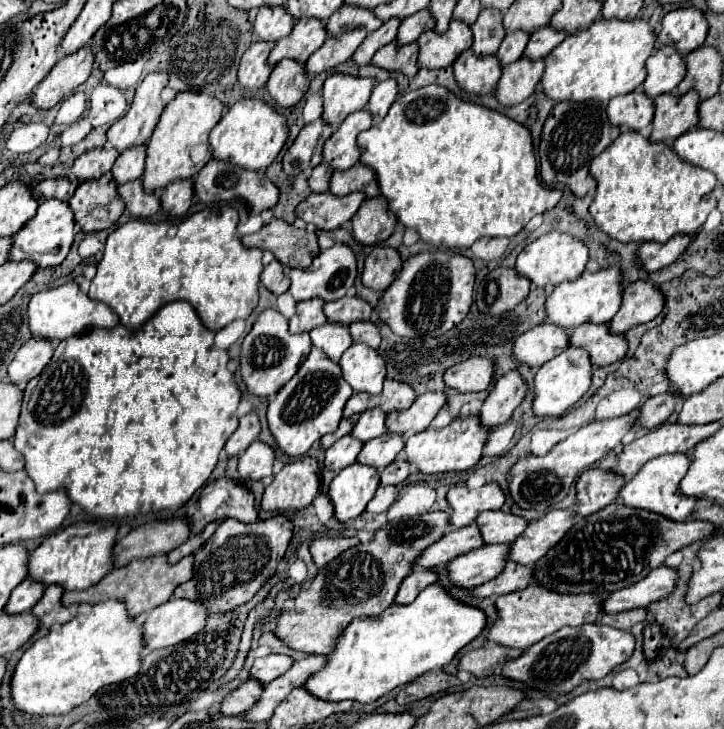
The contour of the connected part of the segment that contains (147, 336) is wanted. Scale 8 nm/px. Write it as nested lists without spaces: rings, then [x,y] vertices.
[[[177,300],[169,302],[163,308],[159,308],[141,328],[131,330],[123,324],[117,324],[115,328],[95,328],[91,332],[85,332],[83,336],[71,336],[67,340],[61,340],[55,348],[55,354],[51,362],[45,366],[43,374],[39,376],[37,386],[33,388],[31,396],[25,396],[23,410],[19,418],[19,428],[15,432],[13,444],[25,458],[25,470],[31,476],[31,480],[37,486],[37,492],[51,492],[55,488],[67,488],[67,494],[73,502],[77,502],[87,514],[95,518],[125,518],[125,516],[137,516],[147,514],[153,510],[177,510],[183,506],[195,490],[199,490],[207,478],[211,476],[219,452],[223,450],[227,438],[235,432],[239,420],[235,418],[235,410],[241,400],[241,392],[233,380],[233,374],[227,370],[229,354],[227,350],[215,348],[215,332],[207,330],[203,322],[199,320],[195,308],[189,302]]]

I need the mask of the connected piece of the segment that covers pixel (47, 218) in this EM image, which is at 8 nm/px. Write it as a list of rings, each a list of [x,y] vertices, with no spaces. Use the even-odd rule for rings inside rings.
[[[57,198],[43,200],[37,210],[37,216],[31,218],[13,238],[9,260],[35,260],[41,268],[59,266],[69,254],[73,238],[75,238],[75,218],[71,206]]]

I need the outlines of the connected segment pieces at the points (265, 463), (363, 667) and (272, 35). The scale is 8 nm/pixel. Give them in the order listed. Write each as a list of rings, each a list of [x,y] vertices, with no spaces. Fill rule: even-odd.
[[[255,440],[241,456],[239,456],[239,474],[243,480],[263,480],[271,476],[275,452],[269,444]]]
[[[431,584],[415,598],[415,602],[407,606],[391,604],[379,616],[351,620],[351,624],[341,632],[339,640],[335,642],[335,648],[327,654],[325,666],[315,674],[311,674],[309,680],[303,684],[303,688],[311,696],[327,702],[355,700],[361,704],[371,704],[383,694],[391,692],[393,688],[409,684],[411,680],[415,680],[415,676],[421,676],[423,672],[429,670],[441,670],[443,666],[447,666],[465,644],[469,644],[473,638],[477,638],[483,632],[483,628],[485,628],[485,614],[479,608],[457,602],[439,584]]]
[[[263,6],[253,22],[253,32],[259,40],[275,42],[293,30],[293,16],[283,6]]]

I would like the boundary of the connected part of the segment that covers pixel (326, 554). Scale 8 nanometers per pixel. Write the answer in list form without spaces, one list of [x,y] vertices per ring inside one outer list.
[[[321,536],[309,544],[309,552],[313,556],[313,562],[317,566],[323,566],[355,544],[359,544],[357,536],[353,536],[353,538],[349,538],[349,536]]]

